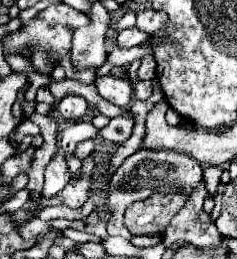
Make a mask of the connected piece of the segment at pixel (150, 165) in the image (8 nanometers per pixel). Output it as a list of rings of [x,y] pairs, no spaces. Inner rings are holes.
[[[139,149],[137,153],[127,157],[111,177],[109,201],[107,201],[107,207],[111,209],[111,217],[107,223],[107,233],[131,239],[131,233],[123,225],[125,207],[129,207],[137,199],[149,197],[151,193],[173,193],[173,195],[189,197],[189,193],[193,193],[193,185],[201,185],[201,181],[205,181],[203,167],[199,165],[199,161],[193,161],[193,157],[169,149],[161,149],[161,151]]]

